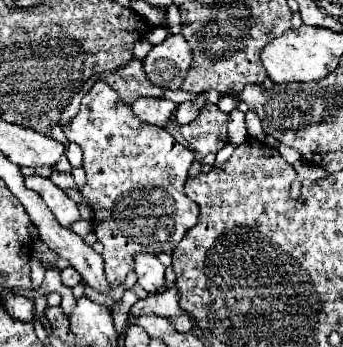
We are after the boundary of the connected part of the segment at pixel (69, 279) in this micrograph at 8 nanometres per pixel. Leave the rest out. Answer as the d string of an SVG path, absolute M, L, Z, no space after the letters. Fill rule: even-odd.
M69 266L69 268L61 270L61 280L63 280L65 286L75 286L75 284L81 282L81 274L79 274L75 268Z

